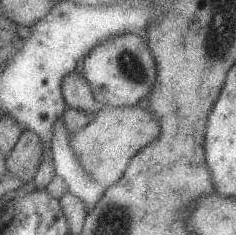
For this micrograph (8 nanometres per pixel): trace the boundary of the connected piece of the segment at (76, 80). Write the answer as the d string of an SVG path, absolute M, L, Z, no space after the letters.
M70 72L63 79L62 87L66 103L69 106L87 111L93 116L99 112L94 88L84 74L81 76L79 72Z

